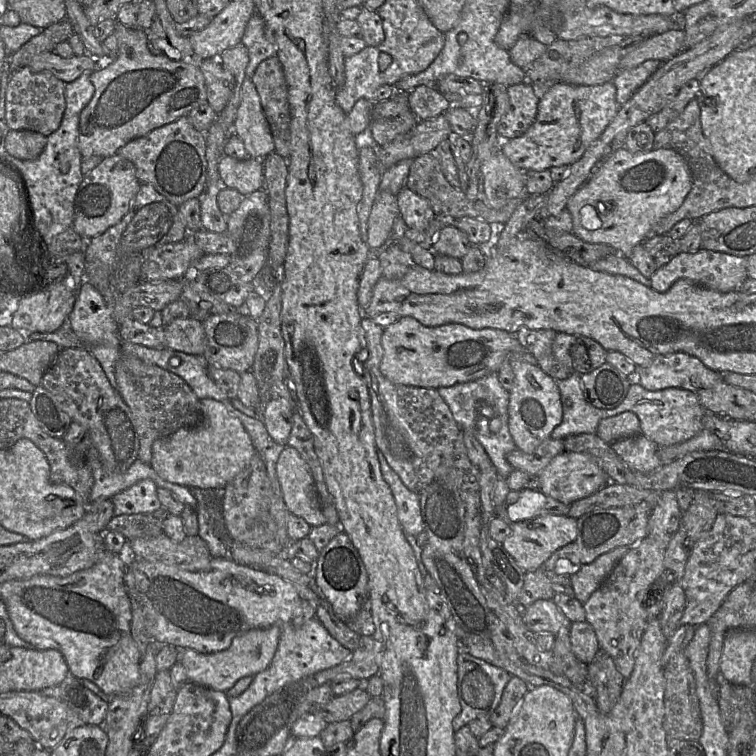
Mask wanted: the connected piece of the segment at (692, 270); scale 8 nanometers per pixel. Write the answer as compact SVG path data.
M700 249L694 253L681 252L673 256L666 265L658 268L649 280L651 288L658 292L666 292L679 279L685 279L712 290L731 292L738 291L748 278L747 256Z

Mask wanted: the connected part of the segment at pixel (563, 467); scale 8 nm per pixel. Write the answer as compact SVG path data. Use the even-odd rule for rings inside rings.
M563 452L555 456L537 477L541 492L568 505L598 492L610 482L593 456L579 452Z

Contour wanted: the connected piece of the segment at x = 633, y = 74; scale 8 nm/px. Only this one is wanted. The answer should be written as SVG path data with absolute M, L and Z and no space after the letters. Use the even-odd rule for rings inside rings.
M647 60L635 68L619 71L612 80L616 87L618 104L624 105L648 81L661 64L662 62L658 60Z

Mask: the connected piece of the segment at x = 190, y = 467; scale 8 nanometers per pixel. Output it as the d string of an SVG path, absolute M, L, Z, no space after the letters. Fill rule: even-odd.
M201 398L200 410L200 423L181 428L153 443L150 465L159 477L171 483L200 489L223 489L247 467L256 450L242 422L222 402Z

